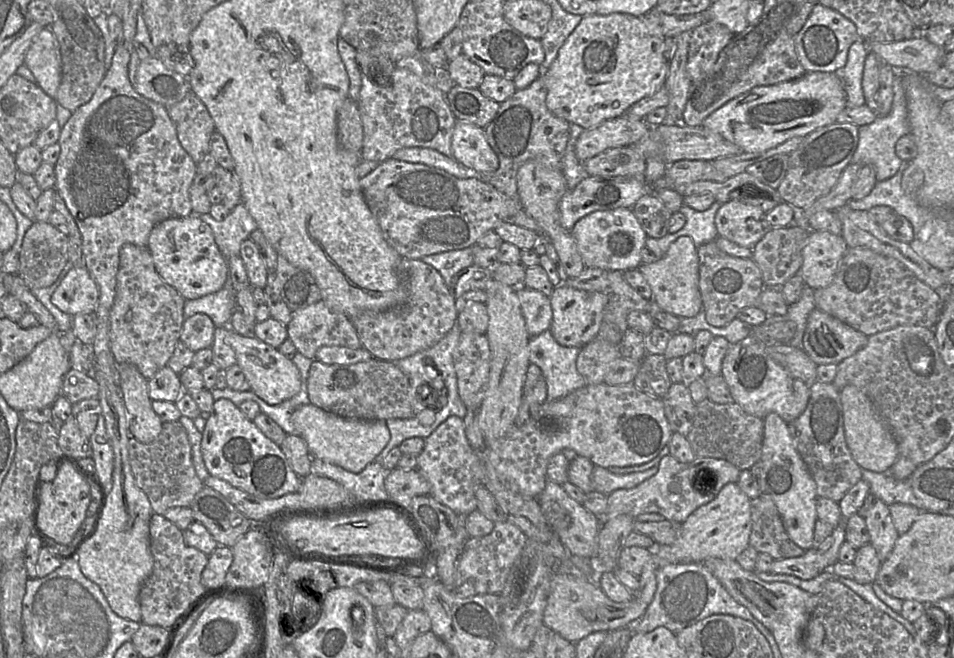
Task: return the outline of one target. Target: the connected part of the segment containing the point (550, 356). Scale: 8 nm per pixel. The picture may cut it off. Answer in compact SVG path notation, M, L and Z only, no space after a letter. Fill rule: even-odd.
M550 329L530 339L530 364L542 370L547 383L547 402L563 398L587 385L577 370L580 351L580 348L557 343Z

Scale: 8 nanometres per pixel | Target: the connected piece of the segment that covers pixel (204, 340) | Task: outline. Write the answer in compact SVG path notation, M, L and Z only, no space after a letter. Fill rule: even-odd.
M195 314L184 320L180 343L196 353L199 350L211 347L216 326L206 314Z

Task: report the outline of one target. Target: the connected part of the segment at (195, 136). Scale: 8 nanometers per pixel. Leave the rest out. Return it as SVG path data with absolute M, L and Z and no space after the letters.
M192 92L183 100L166 108L173 121L180 144L197 164L209 153L209 143L216 131L214 121L204 103Z

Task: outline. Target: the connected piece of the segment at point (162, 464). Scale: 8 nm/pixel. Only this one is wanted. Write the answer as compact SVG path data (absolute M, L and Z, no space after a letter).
M179 421L164 422L156 440L149 444L130 437L128 450L136 483L147 495L154 513L163 515L171 507L189 507L195 495L205 487L194 469L188 436Z

